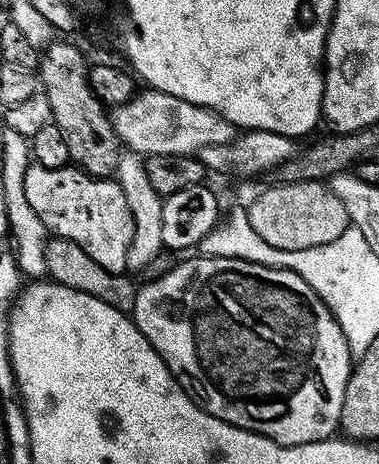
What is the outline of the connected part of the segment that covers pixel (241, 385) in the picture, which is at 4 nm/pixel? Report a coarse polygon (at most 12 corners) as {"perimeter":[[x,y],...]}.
{"perimeter":[[205,258],[130,311],[210,416],[333,437],[354,355],[293,270]]}

